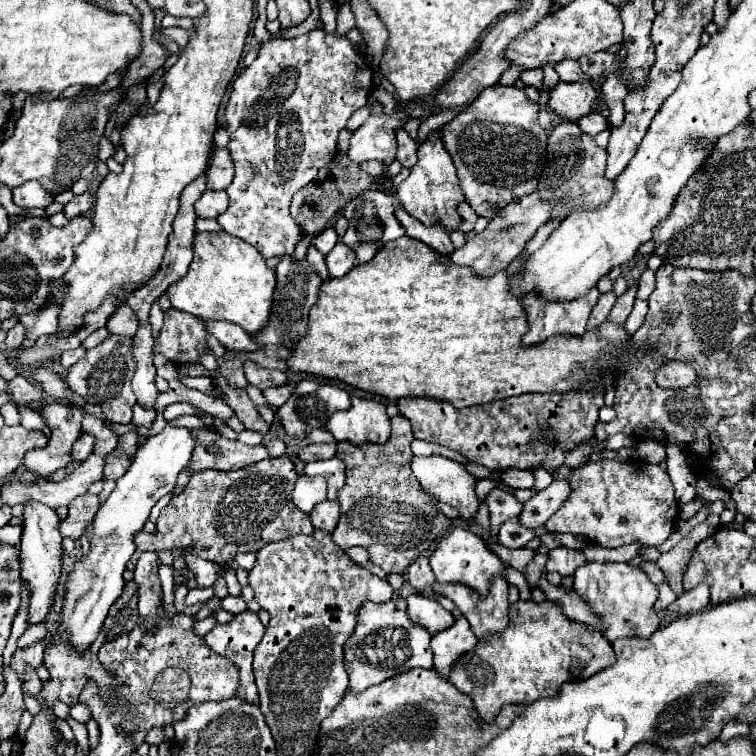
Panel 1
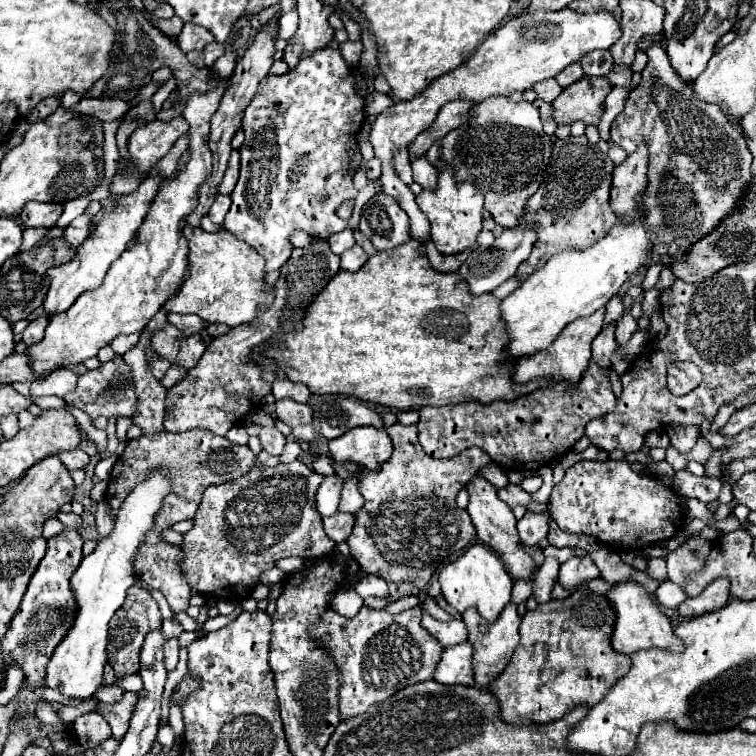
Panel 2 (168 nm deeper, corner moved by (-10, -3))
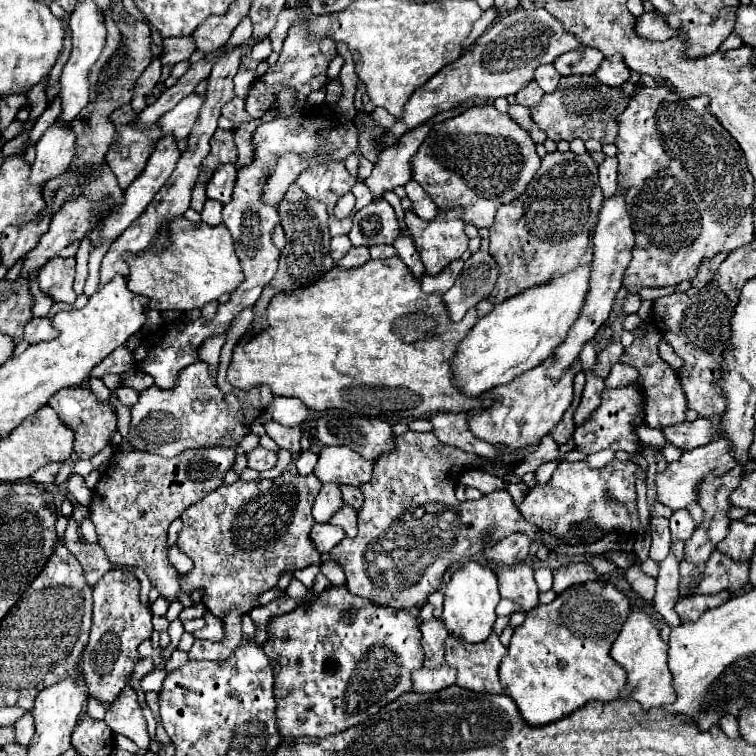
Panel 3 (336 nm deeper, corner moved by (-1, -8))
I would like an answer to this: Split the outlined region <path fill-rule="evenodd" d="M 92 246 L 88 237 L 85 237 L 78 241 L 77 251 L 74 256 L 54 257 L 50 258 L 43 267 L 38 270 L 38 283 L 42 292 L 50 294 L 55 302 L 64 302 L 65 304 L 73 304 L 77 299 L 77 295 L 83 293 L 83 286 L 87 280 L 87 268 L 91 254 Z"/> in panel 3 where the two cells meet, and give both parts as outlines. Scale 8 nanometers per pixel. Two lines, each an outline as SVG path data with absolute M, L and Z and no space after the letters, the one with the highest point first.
M88 237L78 241L77 251L74 254L76 261L76 274L74 276L73 291L79 295L83 293L83 286L87 280L87 268L91 254L92 246Z
M74 256L54 257L37 272L42 292L50 294L55 302L73 304L77 294L73 291L76 261Z

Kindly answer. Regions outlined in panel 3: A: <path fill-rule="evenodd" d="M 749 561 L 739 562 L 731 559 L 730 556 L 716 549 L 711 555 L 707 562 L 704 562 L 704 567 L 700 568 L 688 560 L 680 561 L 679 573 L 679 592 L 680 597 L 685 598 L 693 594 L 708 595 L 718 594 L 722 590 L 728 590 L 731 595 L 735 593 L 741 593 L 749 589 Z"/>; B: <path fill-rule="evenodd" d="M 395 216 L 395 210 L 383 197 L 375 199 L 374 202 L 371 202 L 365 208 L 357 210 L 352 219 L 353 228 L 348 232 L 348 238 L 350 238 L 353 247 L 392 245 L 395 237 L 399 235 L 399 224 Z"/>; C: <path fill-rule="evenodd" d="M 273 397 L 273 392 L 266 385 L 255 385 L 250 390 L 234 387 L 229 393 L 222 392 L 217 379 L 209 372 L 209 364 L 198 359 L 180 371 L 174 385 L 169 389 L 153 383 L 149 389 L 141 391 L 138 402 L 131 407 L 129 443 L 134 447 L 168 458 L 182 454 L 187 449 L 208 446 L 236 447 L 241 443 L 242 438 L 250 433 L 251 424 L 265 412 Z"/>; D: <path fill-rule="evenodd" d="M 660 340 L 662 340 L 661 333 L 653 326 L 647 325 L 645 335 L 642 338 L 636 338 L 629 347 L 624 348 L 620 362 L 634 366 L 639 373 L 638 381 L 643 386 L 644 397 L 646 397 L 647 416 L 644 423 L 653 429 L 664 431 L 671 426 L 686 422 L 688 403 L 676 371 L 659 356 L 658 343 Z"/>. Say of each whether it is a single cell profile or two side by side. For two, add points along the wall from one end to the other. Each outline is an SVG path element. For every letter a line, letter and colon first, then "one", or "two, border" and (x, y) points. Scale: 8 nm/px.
A: one
B: one
C: one
D: one

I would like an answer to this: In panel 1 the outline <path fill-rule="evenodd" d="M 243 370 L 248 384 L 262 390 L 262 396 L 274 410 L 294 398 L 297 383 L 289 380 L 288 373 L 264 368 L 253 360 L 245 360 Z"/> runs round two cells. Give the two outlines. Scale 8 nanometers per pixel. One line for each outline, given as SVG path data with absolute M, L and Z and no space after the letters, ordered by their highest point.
M245 360L244 374L249 385L255 386L260 390L274 386L283 386L289 382L288 373L281 370L264 368L253 360Z
M289 380L286 385L274 386L262 390L262 396L267 400L269 407L280 408L288 399L294 398L296 382Z

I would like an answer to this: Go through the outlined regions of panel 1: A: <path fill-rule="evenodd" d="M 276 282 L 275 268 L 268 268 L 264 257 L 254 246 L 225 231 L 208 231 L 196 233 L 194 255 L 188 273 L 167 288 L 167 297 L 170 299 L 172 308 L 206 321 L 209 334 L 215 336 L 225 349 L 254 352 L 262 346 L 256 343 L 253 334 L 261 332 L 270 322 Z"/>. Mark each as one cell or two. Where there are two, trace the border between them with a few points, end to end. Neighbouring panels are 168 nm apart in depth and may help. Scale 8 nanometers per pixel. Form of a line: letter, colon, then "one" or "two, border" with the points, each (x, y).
A: two, border (206, 322), (209, 319), (226, 319), (239, 325), (252, 335)

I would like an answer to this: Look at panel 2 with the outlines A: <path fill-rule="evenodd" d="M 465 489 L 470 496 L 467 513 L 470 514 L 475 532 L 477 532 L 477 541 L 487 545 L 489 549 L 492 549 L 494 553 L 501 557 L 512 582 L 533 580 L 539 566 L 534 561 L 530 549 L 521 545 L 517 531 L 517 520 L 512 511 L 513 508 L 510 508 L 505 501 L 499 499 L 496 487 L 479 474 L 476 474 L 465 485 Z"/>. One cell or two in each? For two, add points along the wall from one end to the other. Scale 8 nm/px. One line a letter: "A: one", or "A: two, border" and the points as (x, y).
A: one

